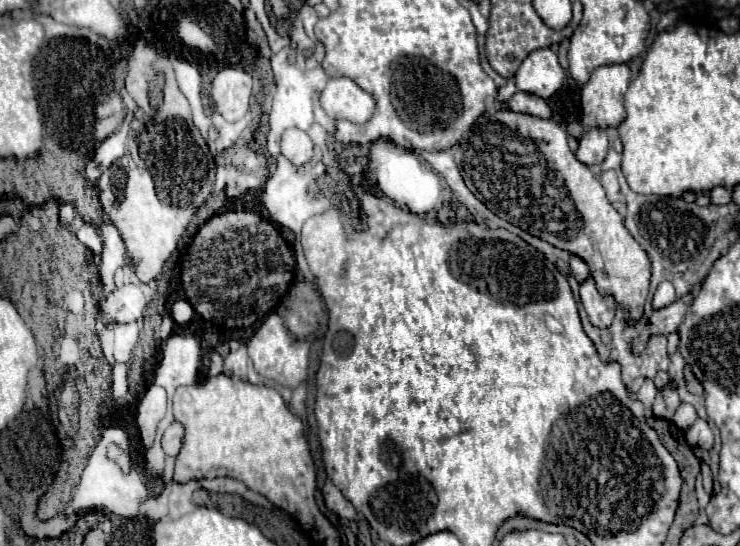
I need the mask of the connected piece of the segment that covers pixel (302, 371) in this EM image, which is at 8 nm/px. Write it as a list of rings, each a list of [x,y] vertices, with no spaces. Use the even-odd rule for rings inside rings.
[[[270,314],[248,342],[248,356],[252,358],[254,368],[262,376],[272,378],[272,380],[276,380],[276,382],[280,382],[288,388],[296,388],[306,378],[308,354],[310,354],[310,344],[292,338],[286,332],[286,328],[282,324],[282,318],[278,314]]]

